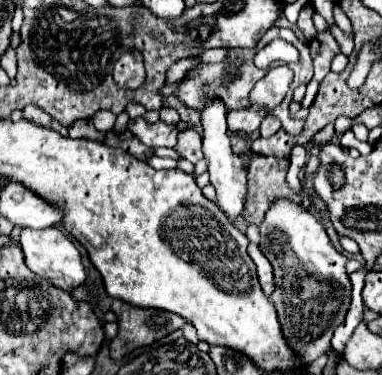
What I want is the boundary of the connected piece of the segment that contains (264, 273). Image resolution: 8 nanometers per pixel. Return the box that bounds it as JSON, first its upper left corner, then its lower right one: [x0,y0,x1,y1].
[248,243,272,295]

